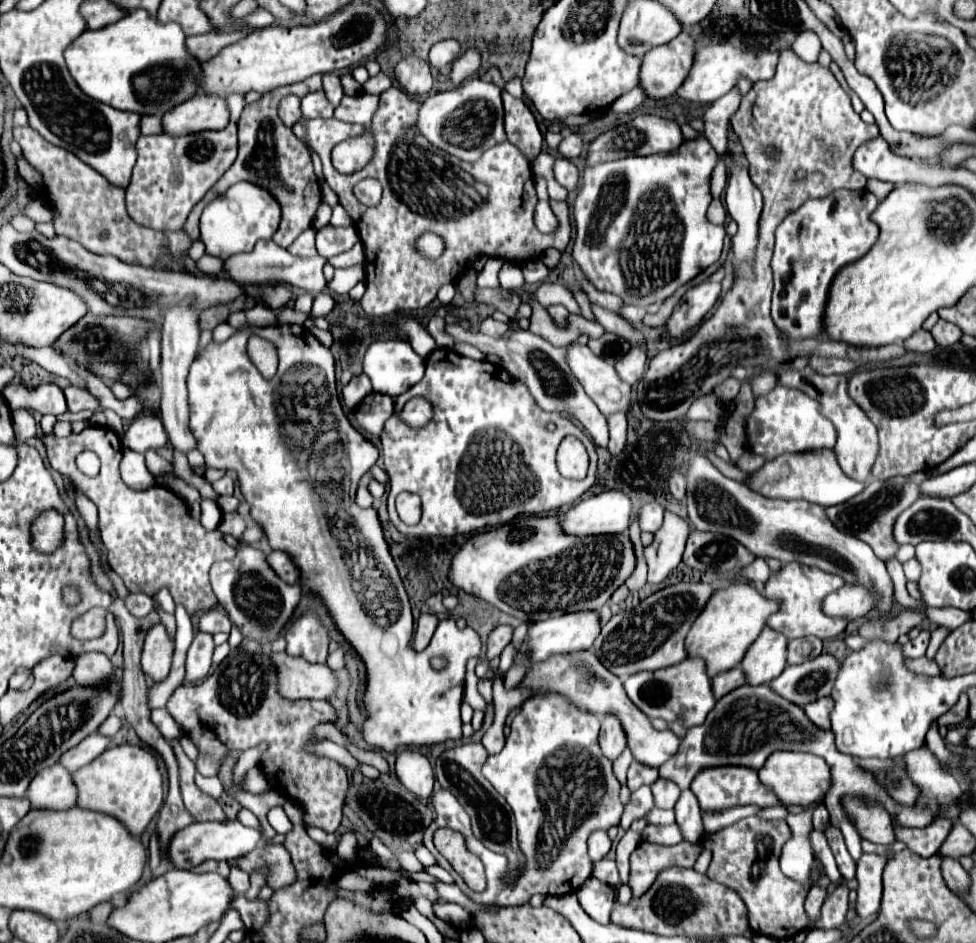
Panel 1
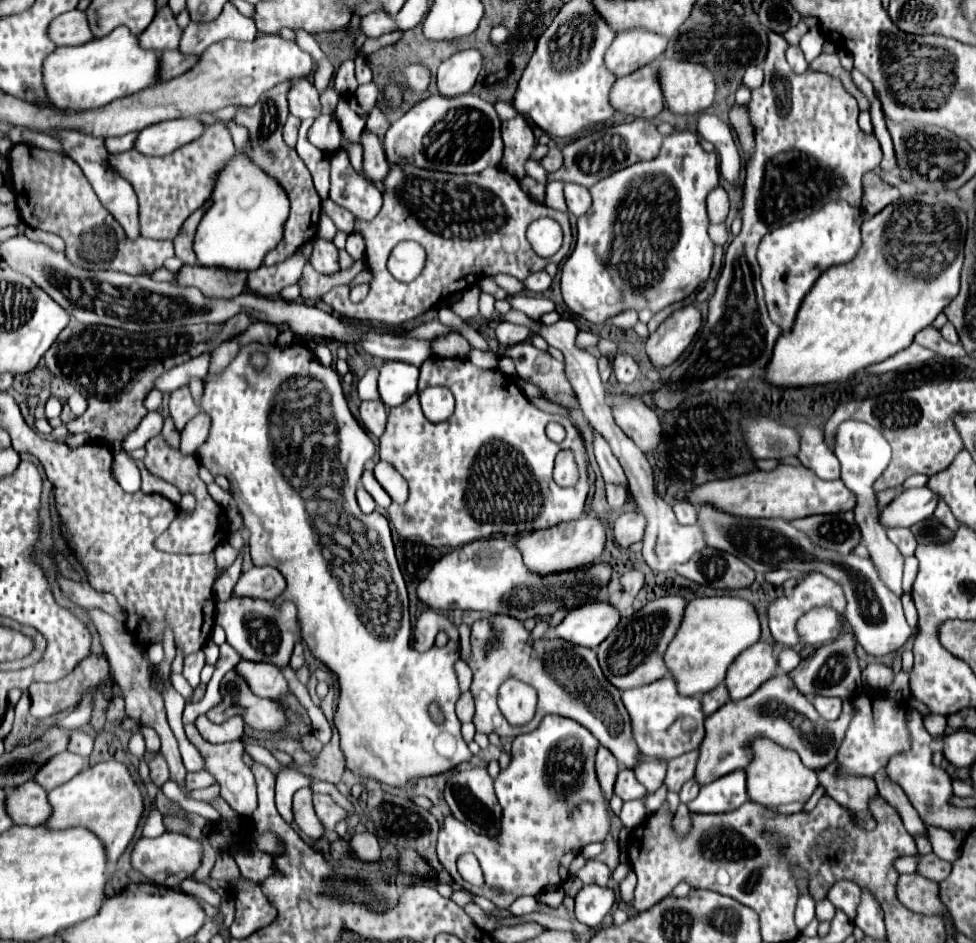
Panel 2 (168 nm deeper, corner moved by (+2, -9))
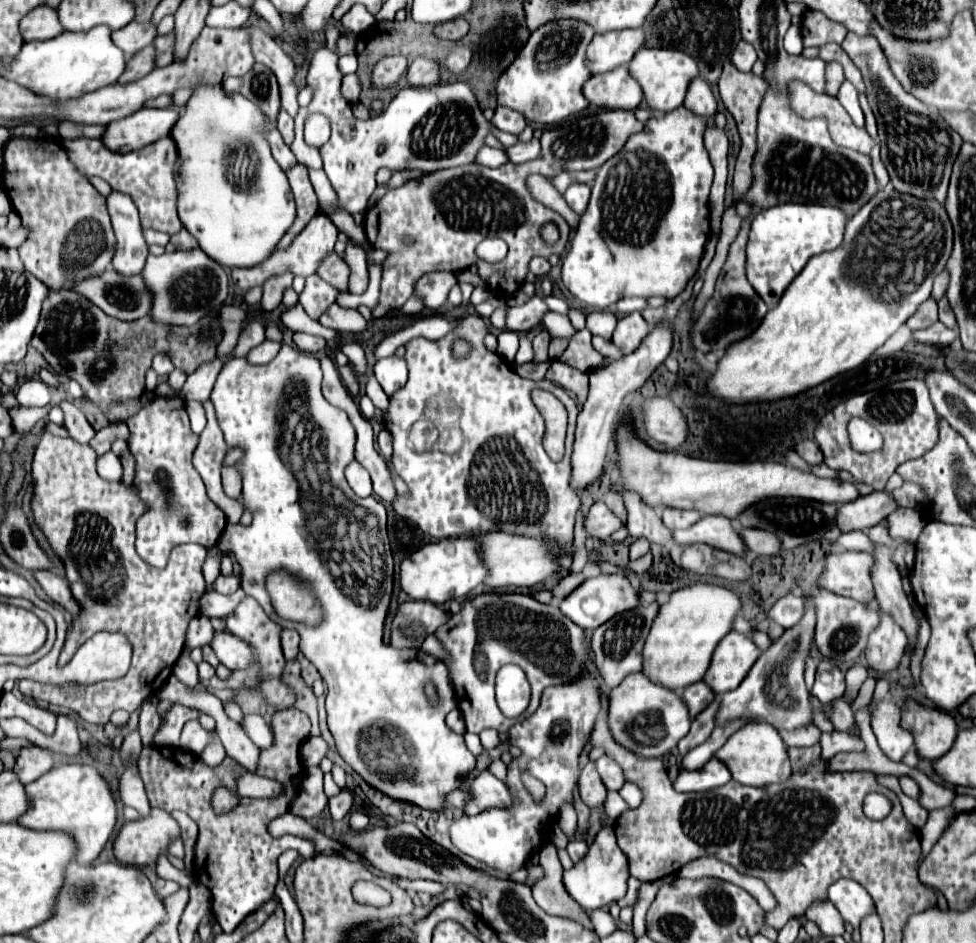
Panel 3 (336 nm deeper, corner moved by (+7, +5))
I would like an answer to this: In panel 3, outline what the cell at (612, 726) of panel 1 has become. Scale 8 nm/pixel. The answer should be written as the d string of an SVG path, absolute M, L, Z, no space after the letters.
M587 765L579 777L579 795L587 807L603 805L607 799L607 789L599 781L599 773L595 773L595 765Z

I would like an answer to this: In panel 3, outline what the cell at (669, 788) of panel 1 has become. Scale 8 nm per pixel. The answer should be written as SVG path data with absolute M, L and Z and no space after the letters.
M713 699L713 703L693 719L691 731L679 741L679 753L681 755L687 755L693 747L701 745L711 735L711 731L715 729L715 717L719 713L719 703L721 703L719 699Z

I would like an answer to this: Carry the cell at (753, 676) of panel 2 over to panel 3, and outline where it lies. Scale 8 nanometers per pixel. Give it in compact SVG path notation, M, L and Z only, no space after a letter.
M731 631L715 647L703 681L715 695L733 691L745 679L747 671L753 667L759 655L761 651L755 647L751 637Z

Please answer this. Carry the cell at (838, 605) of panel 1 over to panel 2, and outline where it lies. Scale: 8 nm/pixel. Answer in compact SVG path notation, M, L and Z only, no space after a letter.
M816 607L808 611L804 617L800 617L798 623L802 643L814 645L834 641L844 631L844 623L840 617L842 615L832 607Z

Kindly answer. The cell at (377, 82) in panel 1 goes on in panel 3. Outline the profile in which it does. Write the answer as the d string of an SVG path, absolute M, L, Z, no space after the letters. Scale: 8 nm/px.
M355 73L345 75L345 77L343 77L343 83L341 83L341 95L343 95L349 103L355 103L355 101L359 101L359 93L361 93L359 77L357 77Z

